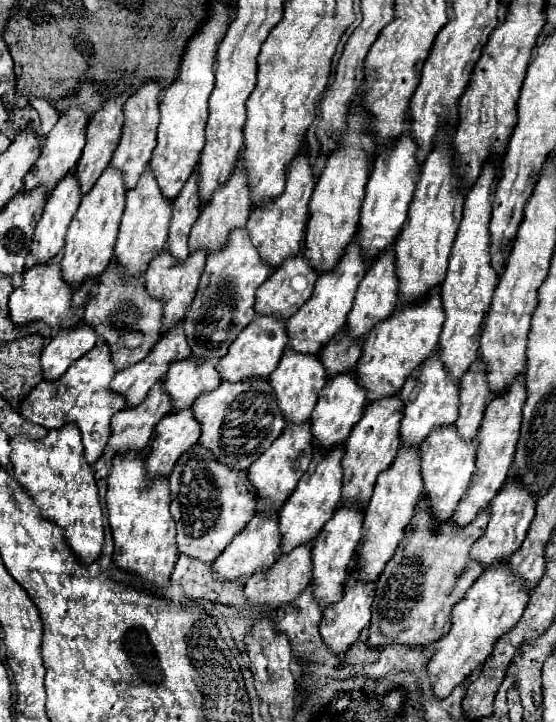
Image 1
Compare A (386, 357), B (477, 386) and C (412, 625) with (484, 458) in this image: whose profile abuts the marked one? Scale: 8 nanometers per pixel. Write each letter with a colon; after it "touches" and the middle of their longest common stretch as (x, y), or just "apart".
A: apart
B: touches (483, 416)
C: touches (470, 523)

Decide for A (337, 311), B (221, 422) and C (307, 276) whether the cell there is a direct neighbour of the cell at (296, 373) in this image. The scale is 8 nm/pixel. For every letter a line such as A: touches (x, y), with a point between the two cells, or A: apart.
A: touches (301, 353)
B: touches (276, 402)
C: apart

